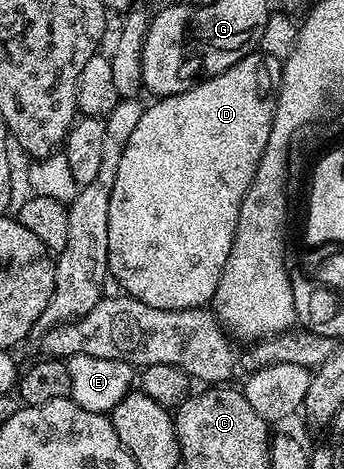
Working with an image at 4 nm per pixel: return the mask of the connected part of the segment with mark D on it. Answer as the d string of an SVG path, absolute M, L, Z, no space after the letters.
M258 50L244 56L236 66L223 74L191 86L191 90L154 99L154 104L150 103L146 107L143 118L139 118L139 126L135 126L131 139L123 150L123 158L119 158L119 174L115 174L115 190L111 190L111 206L107 210L107 246L112 279L117 279L125 287L122 289L139 302L155 306L159 310L183 310L204 308L212 301L219 286L219 278L223 274L223 266L229 257L231 242L235 238L235 226L239 222L239 206L243 202L243 194L247 194L247 186L251 186L255 178L259 158L263 158L263 150L267 146L267 134L271 134L277 90L281 86L281 66L280 59L276 60L275 57L268 56L264 50Z

